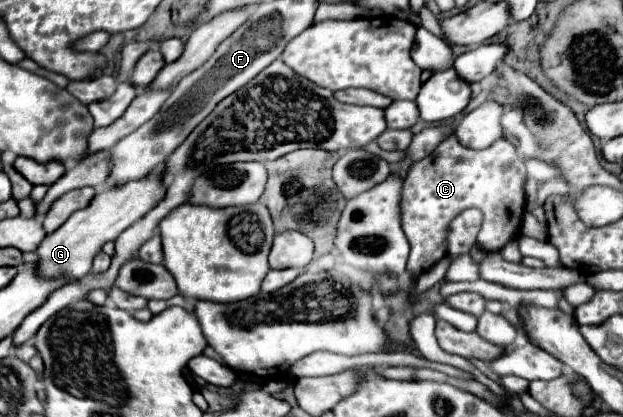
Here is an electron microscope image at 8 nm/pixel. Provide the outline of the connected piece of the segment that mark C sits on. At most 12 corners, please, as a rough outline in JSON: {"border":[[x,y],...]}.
{"border":[[447,136],[405,176],[407,272],[443,258],[449,222],[485,216],[481,248],[519,234],[525,164],[509,140]]}

